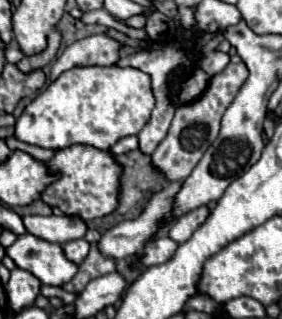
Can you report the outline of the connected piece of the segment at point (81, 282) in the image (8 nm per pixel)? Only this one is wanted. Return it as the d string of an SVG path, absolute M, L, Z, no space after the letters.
M92 243L90 247L90 253L88 257L80 263L78 267L78 273L74 275L72 281L64 283L62 287L66 291L72 291L72 293L80 293L92 279L100 277L100 275L106 275L106 273L112 273L116 271L116 261L110 259L110 257L104 257L98 249L98 243Z

